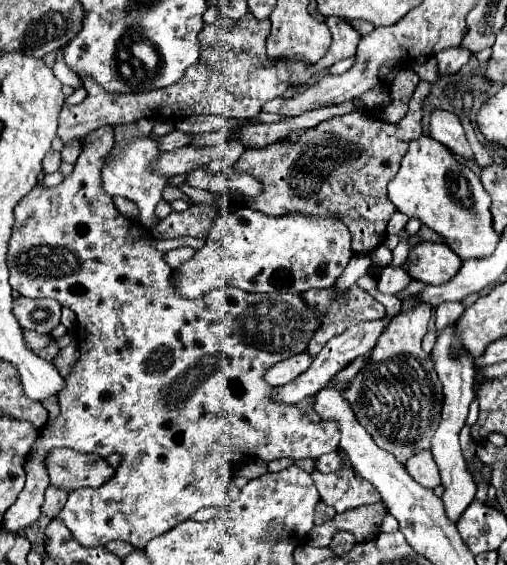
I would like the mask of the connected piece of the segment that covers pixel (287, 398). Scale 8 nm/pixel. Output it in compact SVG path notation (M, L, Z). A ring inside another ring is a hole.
M383 317L383 319L375 319L375 321L363 321L363 323L357 323L357 325L353 325L353 327L347 327L341 335L335 335L335 337L321 349L321 353L313 359L313 363L311 363L311 367L309 367L307 373L299 375L299 379L295 379L295 381L291 381L291 383L275 389L275 399L293 405L293 403L299 403L301 399L305 399L307 395L319 393L323 387L329 385L329 381L335 377L335 373L339 373L343 367L347 367L353 359L369 353L369 351L375 347L379 335L387 329L387 325L389 325L393 319L395 319L395 317Z

